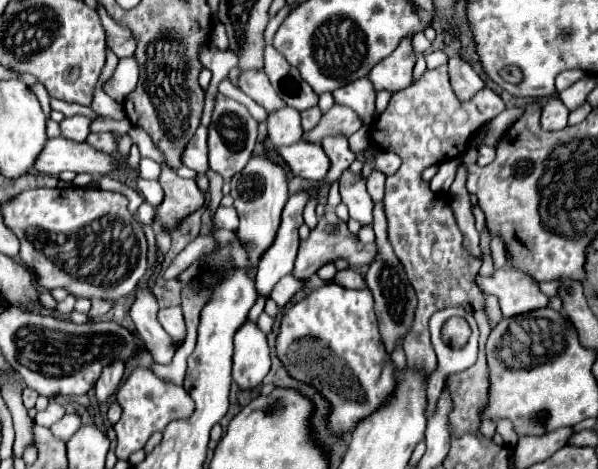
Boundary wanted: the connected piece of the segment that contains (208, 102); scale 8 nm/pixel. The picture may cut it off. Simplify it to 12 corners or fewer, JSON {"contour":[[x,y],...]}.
{"contour":[[213,45],[200,50],[202,66],[212,73],[201,124],[212,122],[218,86],[239,59]]}

